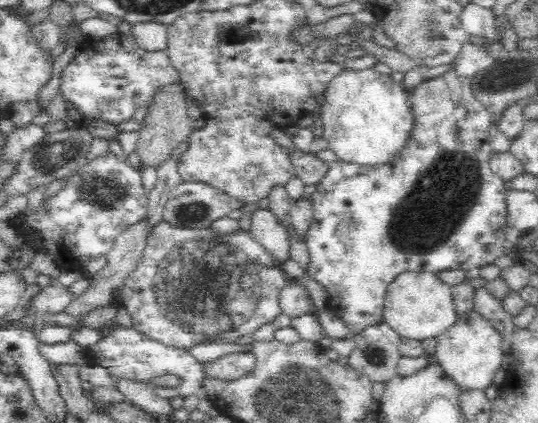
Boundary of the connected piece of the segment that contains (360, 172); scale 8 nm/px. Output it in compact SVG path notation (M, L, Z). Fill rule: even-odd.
M468 41L459 51L453 62L457 62L457 69L447 71L445 75L439 75L433 79L425 80L414 85L406 91L406 100L409 104L410 115L412 115L412 126L407 136L405 147L396 153L396 156L388 162L371 166L349 163L337 160L328 164L325 175L316 183L316 191L309 197L313 210L313 219L305 235L305 243L309 253L309 263L305 271L315 281L327 289L328 299L326 307L331 310L341 321L345 322L347 329L352 333L359 333L366 325L374 324L382 320L384 311L384 297L388 291L389 284L394 281L397 275L405 270L428 271L439 273L441 271L461 269L464 272L473 267L483 268L485 265L495 263L504 253L506 242L505 229L507 227L507 202L504 181L491 169L490 157L493 149L489 143L490 130L495 127L495 121L490 111L481 103L479 98L473 95L471 81L475 79L475 73L480 68L486 68L493 63L495 57L477 47L474 41Z

